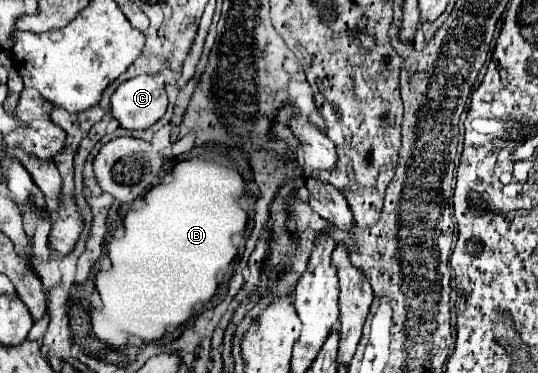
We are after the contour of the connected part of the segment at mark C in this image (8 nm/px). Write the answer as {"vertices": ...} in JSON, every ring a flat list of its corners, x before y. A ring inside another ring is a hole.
{"vertices":[[143,74,123,82,111,96,113,118,129,130,153,126,167,110,167,92,155,76]]}

